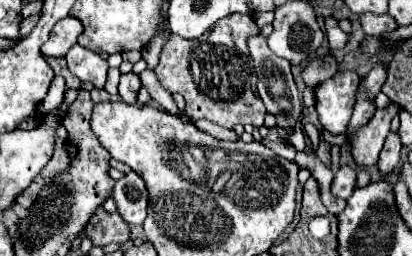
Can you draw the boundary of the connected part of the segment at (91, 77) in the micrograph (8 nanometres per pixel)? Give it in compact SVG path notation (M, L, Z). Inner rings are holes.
M74 44L66 54L66 60L68 60L70 72L76 74L82 82L90 82L94 84L94 88L104 88L108 62L102 56Z

